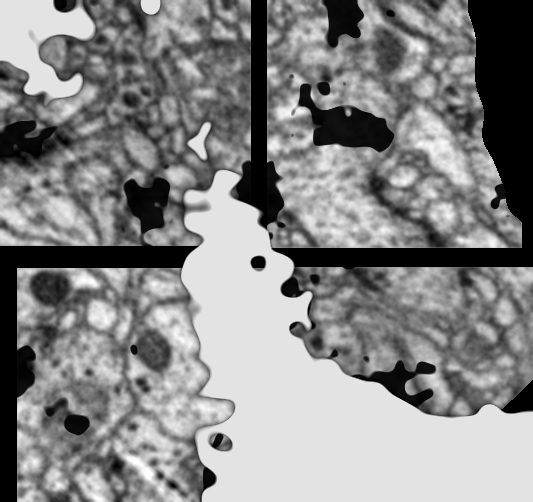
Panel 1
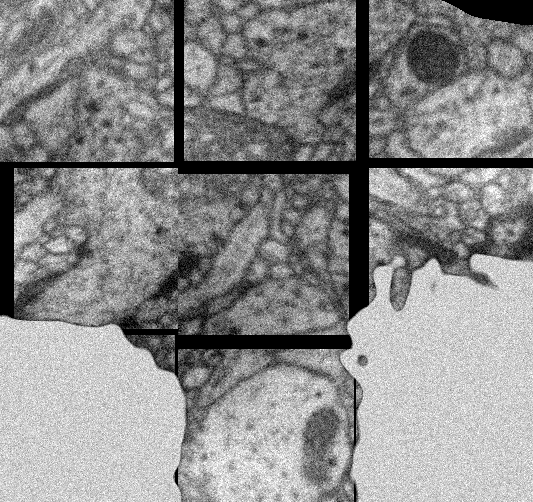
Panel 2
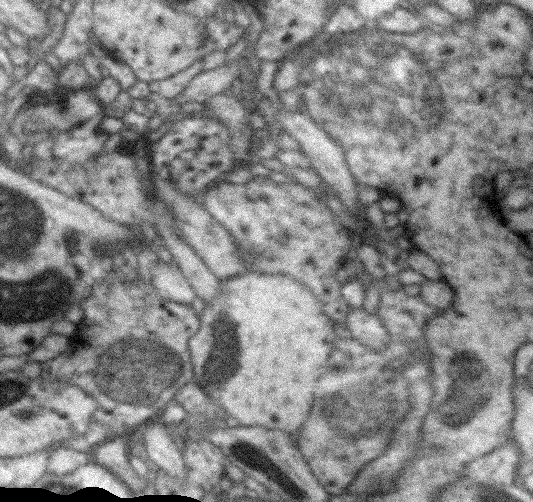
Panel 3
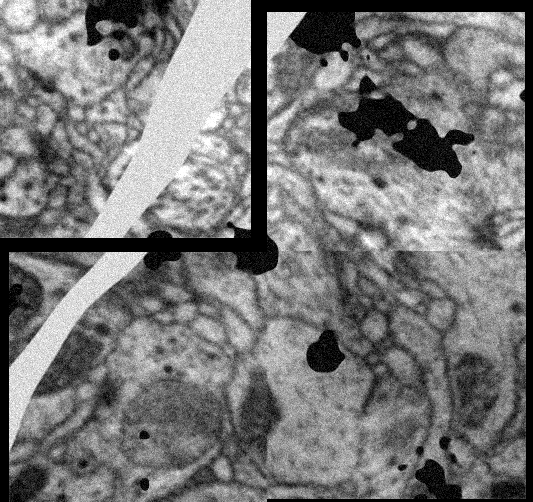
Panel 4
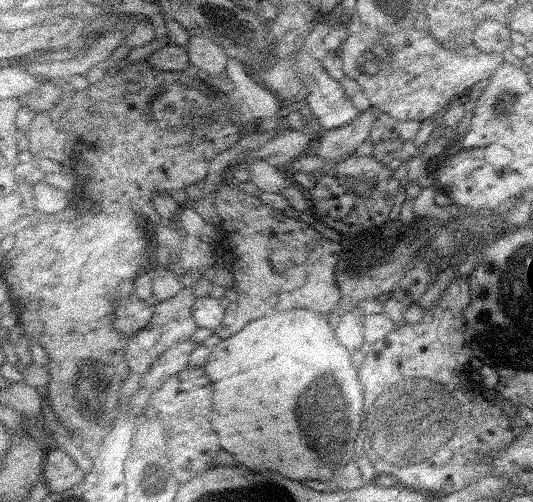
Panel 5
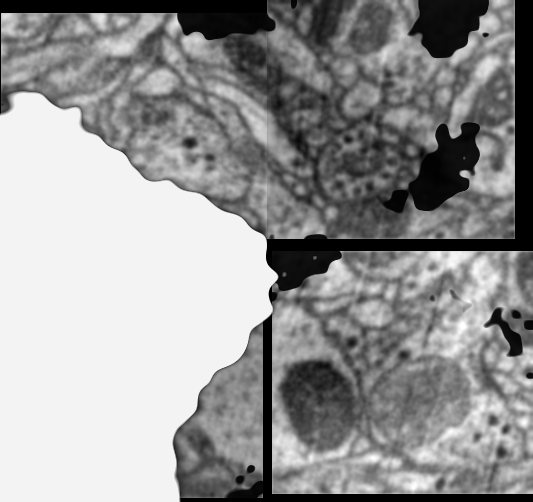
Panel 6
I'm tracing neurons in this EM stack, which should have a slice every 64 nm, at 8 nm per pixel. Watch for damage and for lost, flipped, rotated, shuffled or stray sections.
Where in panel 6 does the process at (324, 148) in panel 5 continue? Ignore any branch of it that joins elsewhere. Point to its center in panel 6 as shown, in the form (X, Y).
(359, 102)

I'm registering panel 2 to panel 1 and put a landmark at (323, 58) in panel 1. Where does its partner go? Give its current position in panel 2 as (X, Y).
(124, 117)

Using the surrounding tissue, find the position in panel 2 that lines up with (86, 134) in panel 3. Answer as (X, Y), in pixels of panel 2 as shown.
(493, 250)

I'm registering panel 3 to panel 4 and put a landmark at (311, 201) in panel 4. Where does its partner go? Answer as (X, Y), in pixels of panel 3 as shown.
(340, 169)

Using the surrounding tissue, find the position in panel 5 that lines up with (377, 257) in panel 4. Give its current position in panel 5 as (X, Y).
(176, 243)

